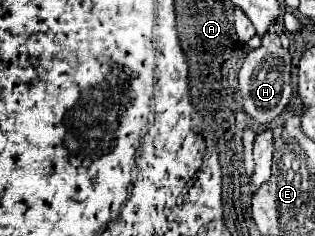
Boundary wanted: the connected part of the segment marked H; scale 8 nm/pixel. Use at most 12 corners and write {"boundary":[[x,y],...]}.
{"boundary":[[272,25],[238,73],[244,111],[274,121],[292,97],[290,53]]}

